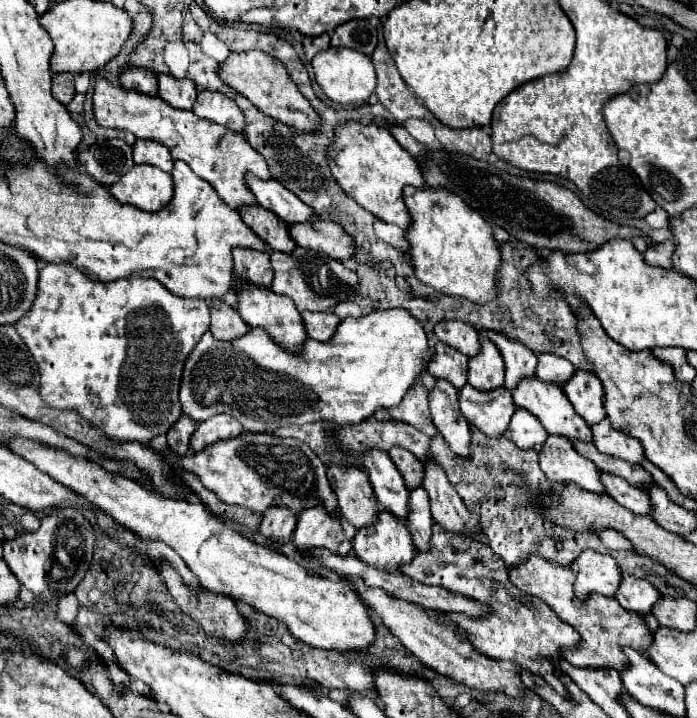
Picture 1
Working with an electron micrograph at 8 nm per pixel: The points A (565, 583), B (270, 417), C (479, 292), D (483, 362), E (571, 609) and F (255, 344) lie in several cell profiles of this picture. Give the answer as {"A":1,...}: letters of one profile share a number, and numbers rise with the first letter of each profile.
{"A":1,"B":2,"C":3,"D":4,"E":1,"F":2}

